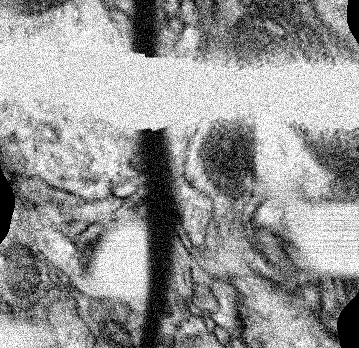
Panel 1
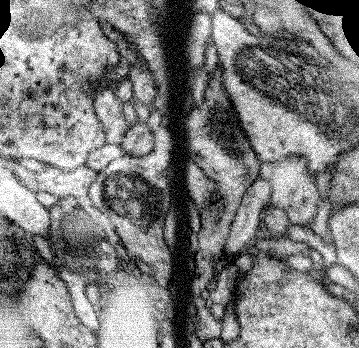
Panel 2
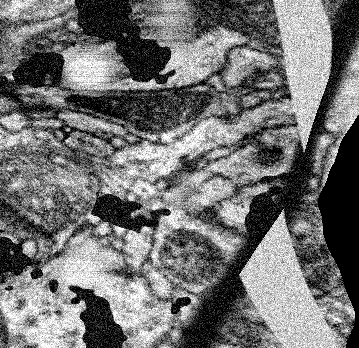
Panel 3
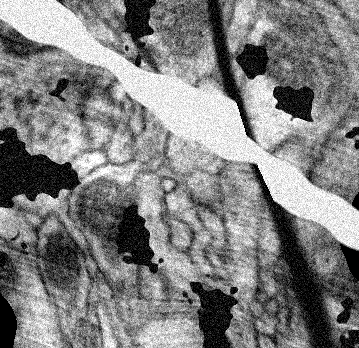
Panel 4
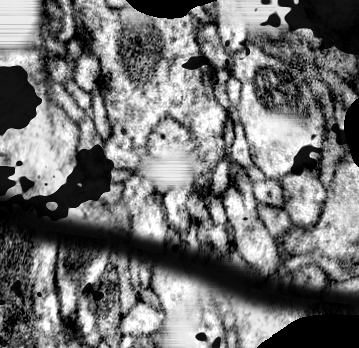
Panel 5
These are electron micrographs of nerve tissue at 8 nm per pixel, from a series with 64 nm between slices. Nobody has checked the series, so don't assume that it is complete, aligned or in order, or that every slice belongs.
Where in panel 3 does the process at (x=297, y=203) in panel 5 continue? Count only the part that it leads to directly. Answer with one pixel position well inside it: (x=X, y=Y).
(x=240, y=63)

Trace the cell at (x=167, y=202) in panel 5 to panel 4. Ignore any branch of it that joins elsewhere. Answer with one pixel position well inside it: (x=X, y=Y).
(x=180, y=202)

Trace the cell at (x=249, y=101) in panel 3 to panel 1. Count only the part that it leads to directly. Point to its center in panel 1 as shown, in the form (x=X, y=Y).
(x=261, y=265)

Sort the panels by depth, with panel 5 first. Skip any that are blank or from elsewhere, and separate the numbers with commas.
5, 4, 2, 1, 3

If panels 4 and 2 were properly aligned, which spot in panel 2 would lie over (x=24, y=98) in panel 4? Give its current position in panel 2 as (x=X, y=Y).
(x=37, y=87)

